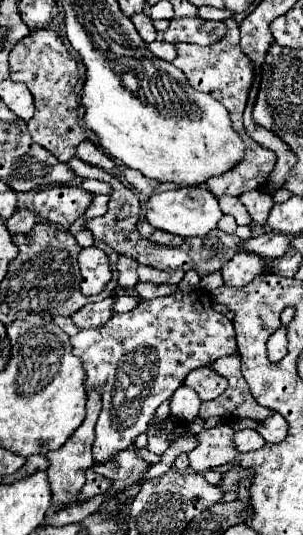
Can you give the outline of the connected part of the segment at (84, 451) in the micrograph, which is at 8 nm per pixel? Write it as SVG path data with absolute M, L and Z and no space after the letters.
M89 391L87 393L87 415L85 415L85 421L81 423L79 431L75 431L75 435L71 435L71 439L67 439L67 443L59 451L51 451L51 453L45 455L47 461L49 461L47 477L49 477L51 503L53 505L67 505L73 499L77 499L77 495L79 495L79 491L85 483L85 471L93 465L93 455L91 455L93 439L95 439L93 427L97 423L99 411L101 411L101 395L97 391Z

